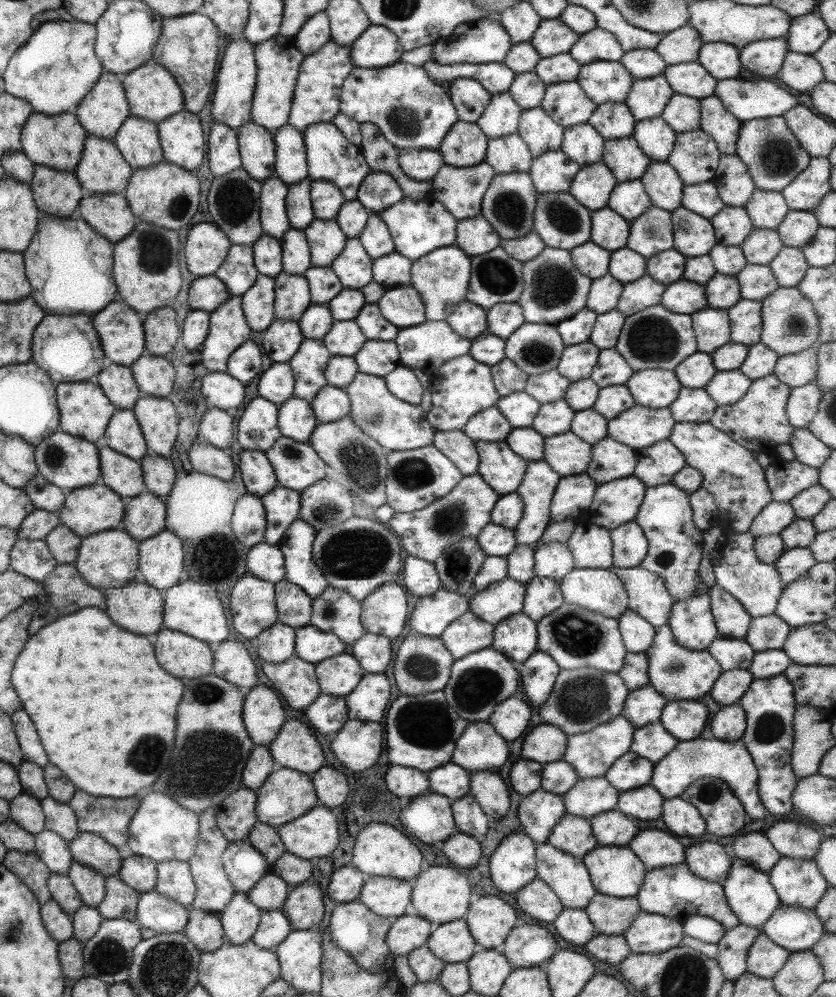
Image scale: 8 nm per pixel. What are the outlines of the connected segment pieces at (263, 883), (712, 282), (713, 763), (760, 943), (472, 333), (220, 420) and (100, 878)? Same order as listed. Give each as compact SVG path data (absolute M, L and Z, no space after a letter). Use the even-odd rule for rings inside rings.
M269 872L259 878L251 887L251 890L246 893L249 901L260 912L267 912L282 909L282 904L286 900L289 889L289 885L281 877Z
M716 272L703 287L706 306L712 309L729 309L741 299L740 288L733 275Z
M697 737L690 741L678 741L667 755L653 765L649 785L664 799L668 799L681 796L691 783L703 777L719 778L725 782L751 818L763 818L767 814L758 795L757 770L740 740L729 742L715 737L711 739Z
M759 934L747 952L746 972L758 978L772 980L789 955L789 951L776 946L763 934Z
M467 301L459 302L444 320L455 334L473 340L487 330L486 311Z
M209 407L199 423L198 439L228 451L233 438L233 416L229 416L227 412L217 407Z
M71 861L68 877L83 906L96 908L104 898L104 876L91 867Z

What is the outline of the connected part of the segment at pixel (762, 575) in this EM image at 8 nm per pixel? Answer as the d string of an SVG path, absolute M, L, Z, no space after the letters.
M723 531L717 537L715 547L709 552L709 561L713 565L713 578L716 585L743 605L750 618L773 613L784 587L775 568L771 564L762 564L757 559L753 551L753 542L753 535L749 531L741 534Z

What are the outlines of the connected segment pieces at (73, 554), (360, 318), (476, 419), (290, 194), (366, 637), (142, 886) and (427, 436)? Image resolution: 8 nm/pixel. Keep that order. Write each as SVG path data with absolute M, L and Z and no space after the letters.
M57 525L47 533L44 541L55 563L74 563L76 560L81 538L66 526Z
M365 303L359 313L357 313L354 321L361 329L365 340L392 341L399 329L381 316L376 303Z
M493 405L471 416L460 432L473 442L497 442L505 440L511 430L510 424Z
M307 176L288 186L285 210L290 228L302 231L315 220L309 198L309 182L311 179Z
M364 632L351 645L349 653L359 663L363 672L379 674L391 662L391 641L387 637L379 634Z
M125 853L117 875L123 883L138 893L153 891L156 883L156 862Z
M357 371L351 383L343 388L349 399L349 416L353 423L386 452L415 450L432 445L434 430L426 422L424 410L420 405L401 402L387 390L381 377Z

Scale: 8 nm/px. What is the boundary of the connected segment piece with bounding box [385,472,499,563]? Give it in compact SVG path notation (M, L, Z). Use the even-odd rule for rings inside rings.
M479 473L461 477L460 482L442 498L433 500L421 510L393 513L385 524L399 539L400 546L408 556L433 563L443 548L463 537L477 538L481 529L490 523L490 512L499 496L482 480Z

